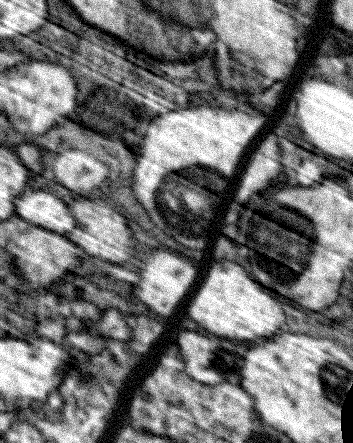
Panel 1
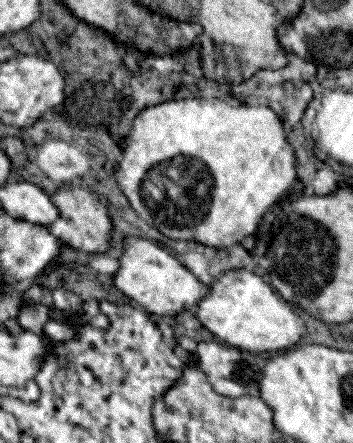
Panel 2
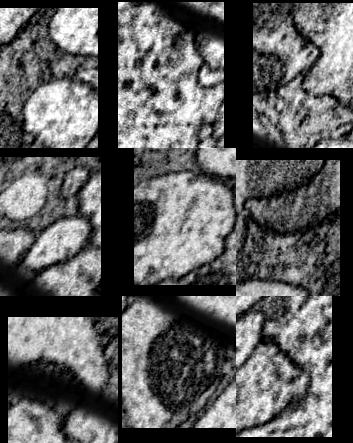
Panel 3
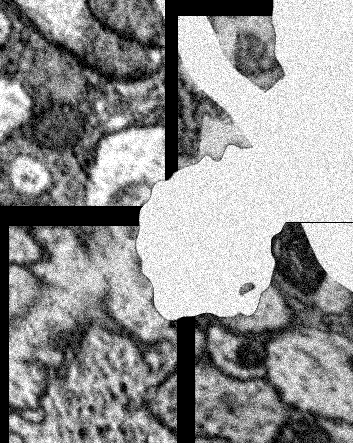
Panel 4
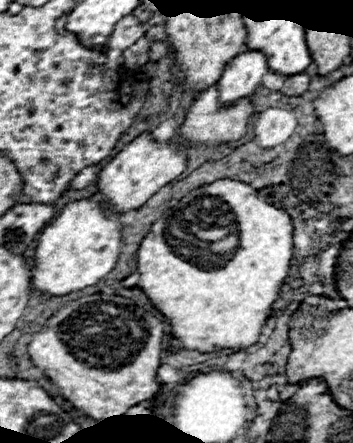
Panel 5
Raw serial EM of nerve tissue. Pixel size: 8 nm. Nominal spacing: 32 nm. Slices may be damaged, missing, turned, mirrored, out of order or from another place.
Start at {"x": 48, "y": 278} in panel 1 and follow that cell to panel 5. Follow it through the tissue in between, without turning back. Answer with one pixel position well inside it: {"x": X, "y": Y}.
{"x": 205, "y": 36}

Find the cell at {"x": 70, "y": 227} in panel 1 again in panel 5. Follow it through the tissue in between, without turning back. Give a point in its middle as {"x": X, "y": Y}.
{"x": 238, "y": 79}

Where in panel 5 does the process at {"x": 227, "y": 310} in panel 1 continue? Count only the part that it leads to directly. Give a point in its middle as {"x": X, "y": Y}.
{"x": 82, "y": 245}

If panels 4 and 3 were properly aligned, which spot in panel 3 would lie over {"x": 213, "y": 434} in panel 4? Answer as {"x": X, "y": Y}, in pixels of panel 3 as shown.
{"x": 248, "y": 423}

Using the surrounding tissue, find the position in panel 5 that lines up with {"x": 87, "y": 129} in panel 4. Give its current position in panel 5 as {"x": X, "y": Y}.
{"x": 302, "y": 205}

